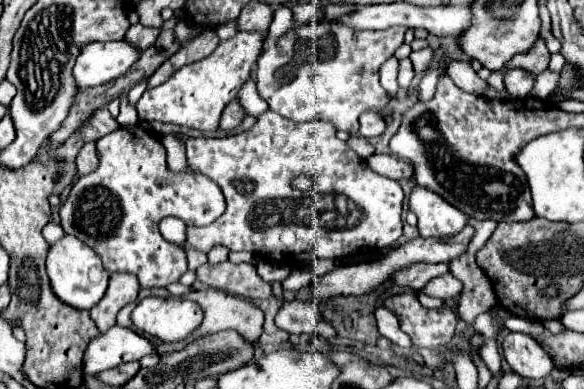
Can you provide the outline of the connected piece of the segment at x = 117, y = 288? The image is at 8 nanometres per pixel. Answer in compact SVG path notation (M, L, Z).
M126 272L112 274L108 290L104 298L90 310L92 320L96 322L100 332L110 330L116 324L116 314L130 302L136 300L140 292L140 284L136 276L130 276Z

